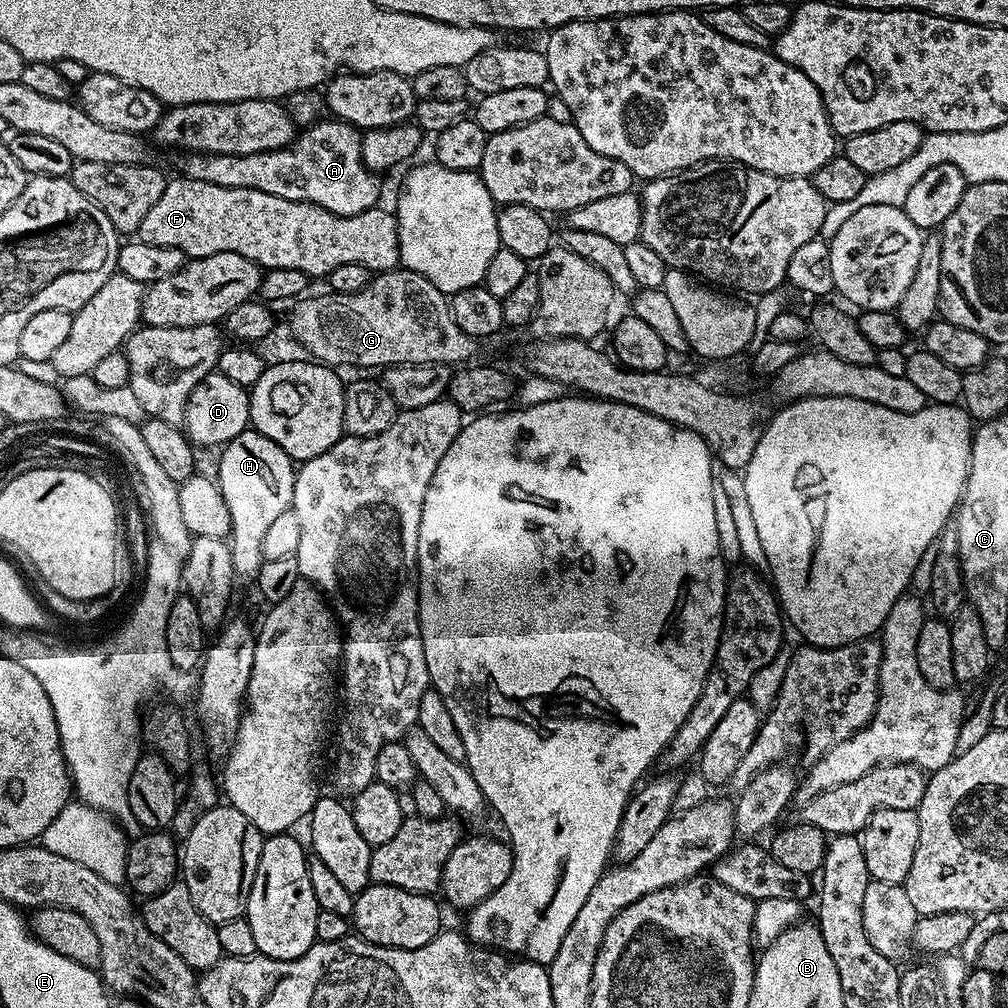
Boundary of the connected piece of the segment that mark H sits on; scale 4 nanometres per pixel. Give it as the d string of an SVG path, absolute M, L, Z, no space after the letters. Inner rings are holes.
M255 430L238 434L238 438L223 445L221 452L224 453L220 456L220 469L214 472L214 476L230 510L234 570L237 577L252 578L265 560L262 542L266 538L266 530L270 530L278 514L291 509L297 469L292 457L286 454L286 450L282 450L282 446L278 446L278 442L270 442L266 434Z

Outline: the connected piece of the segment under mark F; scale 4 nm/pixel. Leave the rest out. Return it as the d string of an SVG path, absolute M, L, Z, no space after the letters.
M185 175L179 179L169 179L166 190L162 190L162 198L158 198L158 202L154 202L154 207L146 213L146 218L142 218L139 239L154 246L174 246L174 250L182 250L188 258L223 252L242 254L242 258L256 261L261 269L302 270L309 278L327 277L338 266L347 264L361 264L376 274L395 269L400 264L396 218L391 211L383 212L383 207L377 206L357 216L336 216L317 204L278 198L262 190L214 186L210 182L191 180Z

